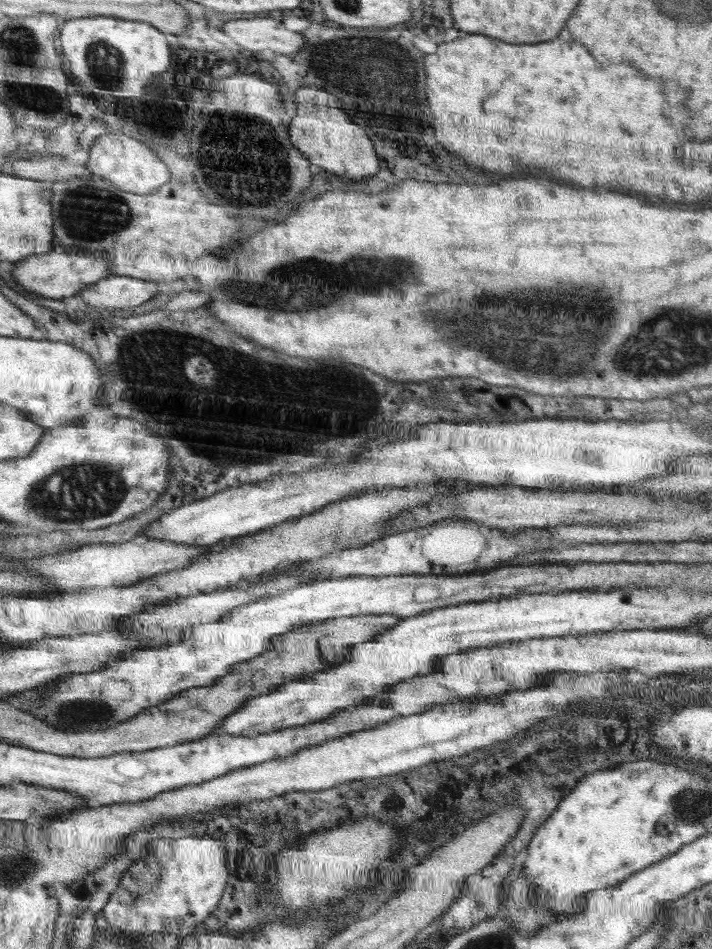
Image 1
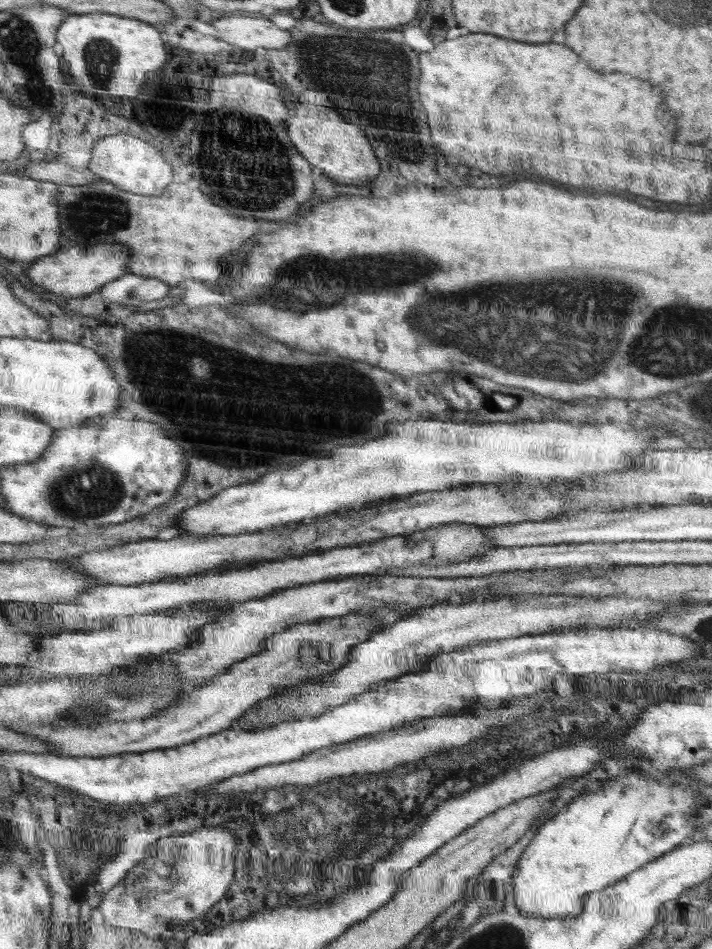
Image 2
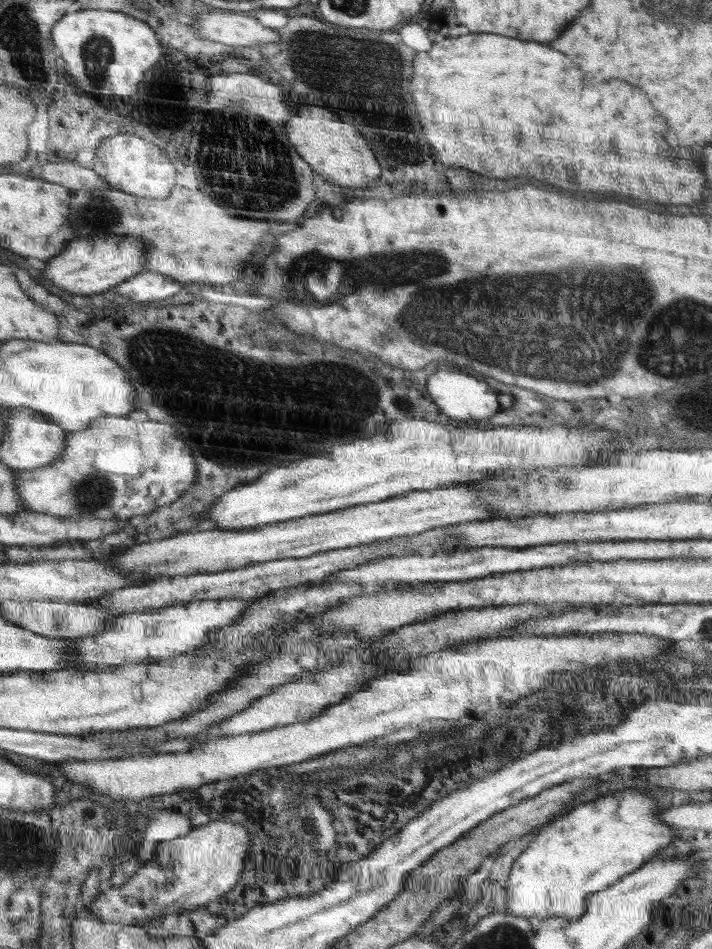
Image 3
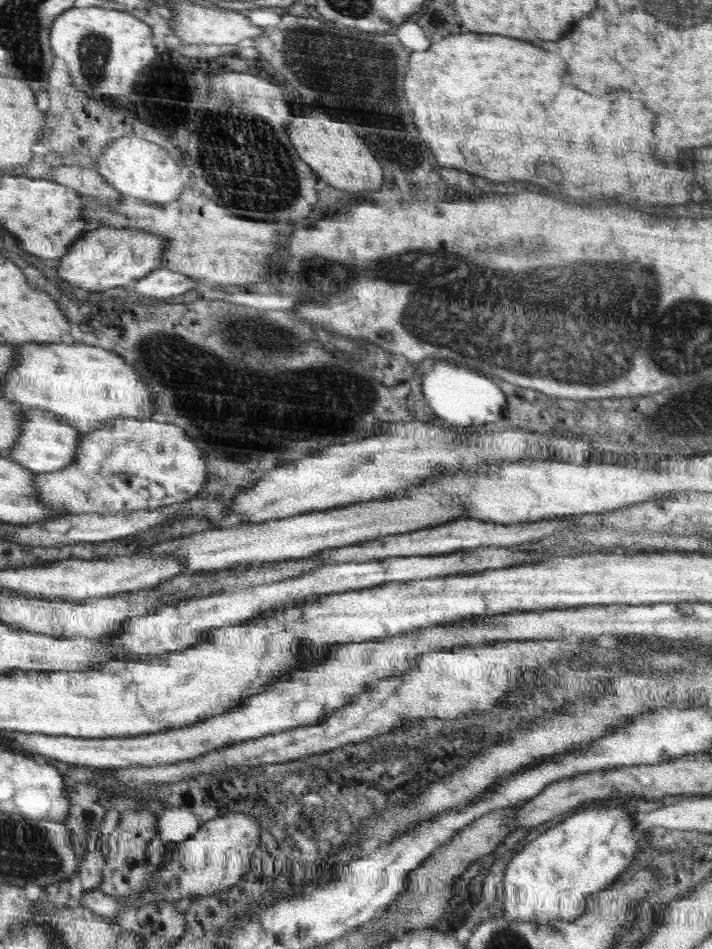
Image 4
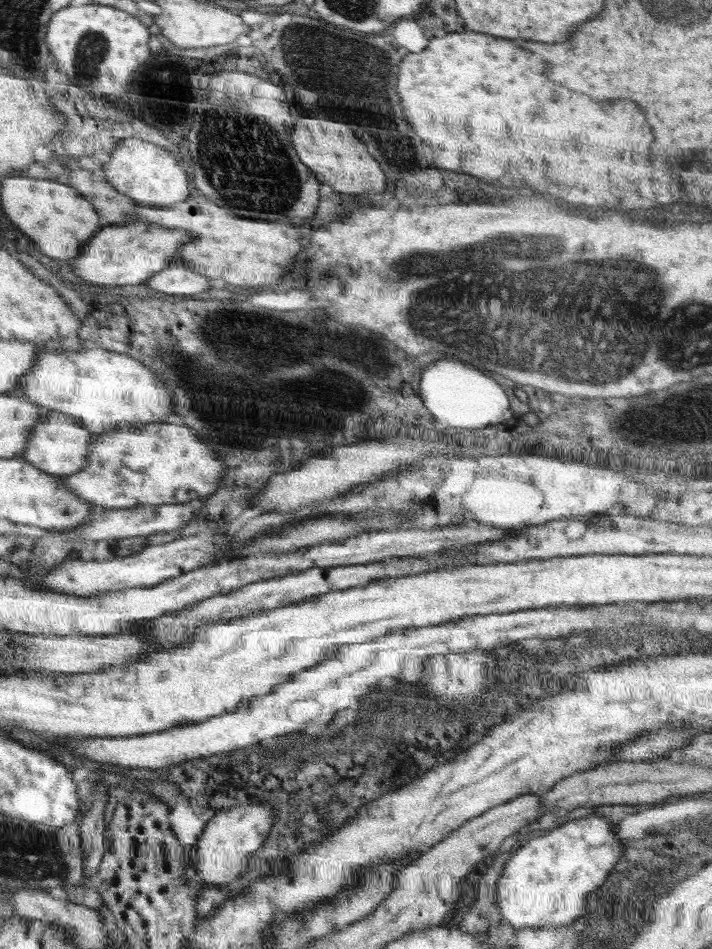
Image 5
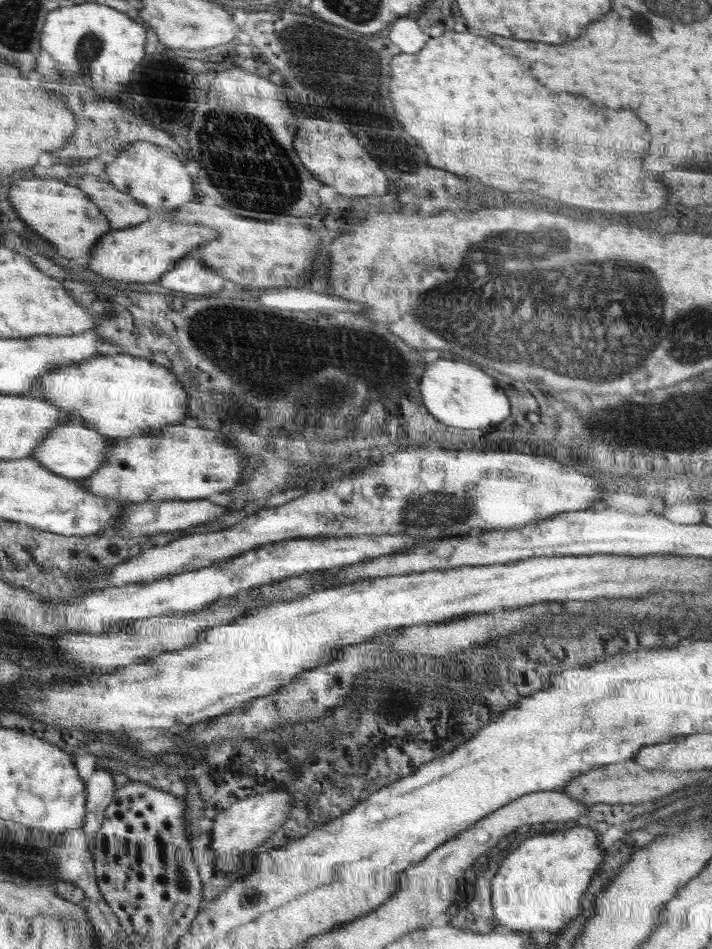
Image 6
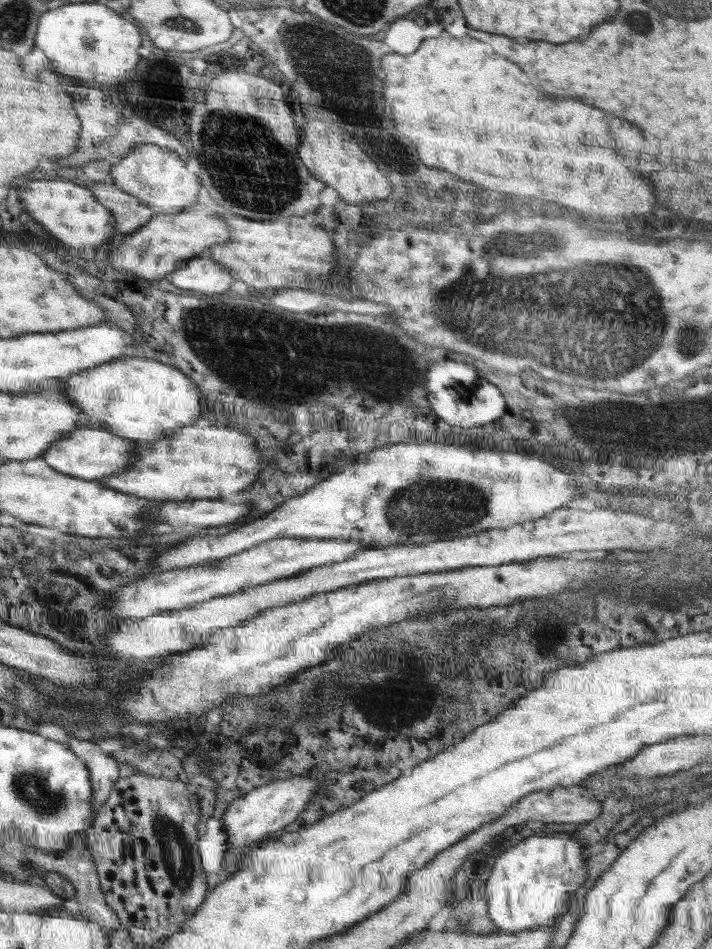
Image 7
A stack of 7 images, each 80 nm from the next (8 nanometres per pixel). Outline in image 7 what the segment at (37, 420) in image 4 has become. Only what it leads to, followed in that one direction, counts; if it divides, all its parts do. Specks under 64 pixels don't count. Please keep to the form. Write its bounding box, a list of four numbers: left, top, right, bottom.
[41,425,137,481]

